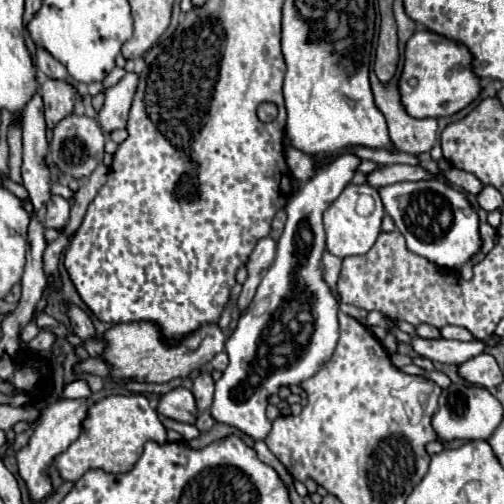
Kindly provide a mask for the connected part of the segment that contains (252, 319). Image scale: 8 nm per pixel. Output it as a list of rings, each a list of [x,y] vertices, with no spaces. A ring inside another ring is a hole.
[[[341,154],[331,164],[317,170],[317,174],[299,188],[289,204],[287,222],[281,238],[277,240],[275,262],[263,274],[261,284],[253,296],[253,302],[239,314],[235,330],[225,340],[225,352],[229,364],[221,378],[215,382],[215,398],[209,408],[217,422],[239,428],[253,440],[265,440],[271,430],[271,420],[265,416],[267,398],[277,394],[281,386],[301,384],[317,374],[333,356],[339,338],[339,302],[323,278],[321,258],[325,252],[325,230],[321,216],[333,200],[351,182],[359,158],[355,154]],[[295,288],[307,294],[307,304],[315,324],[289,324],[291,312],[285,310],[285,302],[297,302]]]

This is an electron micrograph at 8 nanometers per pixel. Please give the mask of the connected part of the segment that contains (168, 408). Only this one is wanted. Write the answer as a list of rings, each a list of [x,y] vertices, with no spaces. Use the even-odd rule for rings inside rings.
[[[173,388],[167,394],[163,394],[159,398],[157,412],[165,418],[173,418],[179,422],[189,422],[189,424],[195,424],[195,418],[199,416],[193,394],[187,388]]]

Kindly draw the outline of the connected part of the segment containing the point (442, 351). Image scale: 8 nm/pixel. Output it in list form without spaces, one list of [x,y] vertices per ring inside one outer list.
[[[413,336],[411,348],[419,354],[425,356],[433,362],[443,362],[443,364],[463,364],[469,358],[481,354],[485,350],[485,344],[481,340],[473,342],[459,342],[459,340],[427,340],[421,336]]]

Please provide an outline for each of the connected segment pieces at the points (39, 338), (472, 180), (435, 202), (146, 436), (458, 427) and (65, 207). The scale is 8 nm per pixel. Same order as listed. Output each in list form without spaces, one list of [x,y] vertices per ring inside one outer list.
[[[41,330],[31,342],[29,342],[29,352],[37,352],[37,350],[49,350],[55,342],[55,336],[51,332]]]
[[[449,168],[447,172],[441,172],[441,174],[443,174],[451,184],[467,190],[467,192],[473,194],[473,196],[477,196],[477,194],[483,190],[483,186],[485,186],[477,176],[473,176],[473,174],[469,174],[469,172],[461,172],[461,170],[457,170],[457,168]]]
[[[443,180],[397,182],[379,190],[385,212],[393,218],[397,230],[405,236],[407,248],[413,254],[435,262],[439,270],[459,272],[467,260],[481,252],[483,240],[479,234],[479,216],[469,204],[465,192],[455,190]]]
[[[131,394],[131,396],[107,396],[95,404],[89,406],[87,410],[87,416],[81,424],[81,434],[79,438],[65,450],[61,452],[59,456],[55,456],[55,466],[59,468],[59,476],[63,480],[69,480],[69,482],[77,482],[87,470],[95,470],[95,468],[101,468],[105,472],[127,472],[141,456],[143,452],[143,444],[147,440],[155,440],[155,442],[167,442],[167,436],[165,436],[165,426],[161,424],[159,420],[159,414],[149,406],[149,400],[141,394]]]
[[[451,384],[443,388],[439,396],[439,408],[431,418],[437,436],[445,442],[451,440],[489,440],[499,422],[503,420],[501,402],[483,386],[473,384]]]
[[[51,196],[47,204],[47,216],[45,216],[45,228],[61,230],[69,220],[69,202],[63,196]]]

